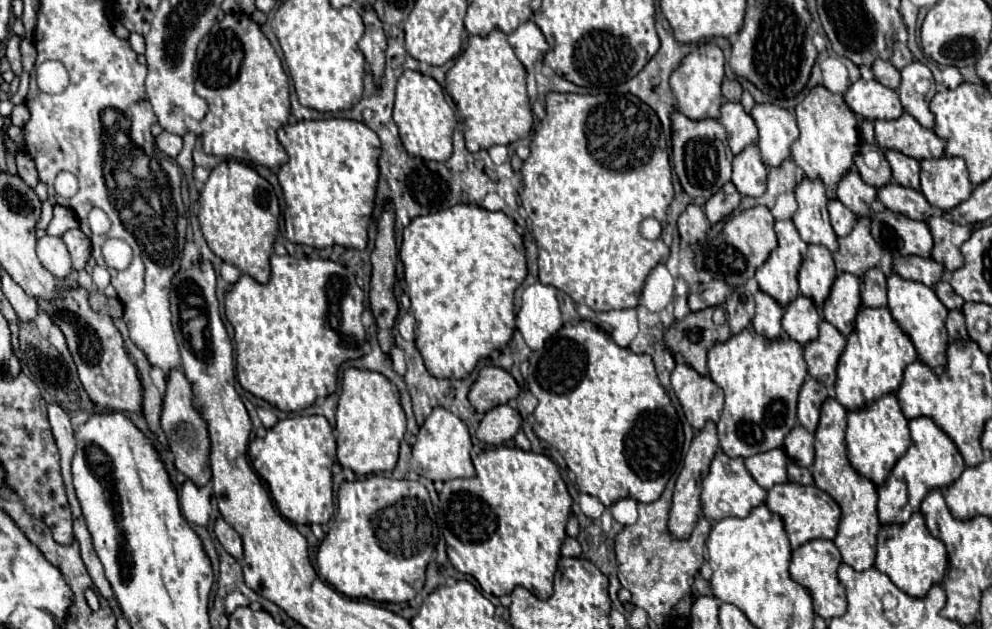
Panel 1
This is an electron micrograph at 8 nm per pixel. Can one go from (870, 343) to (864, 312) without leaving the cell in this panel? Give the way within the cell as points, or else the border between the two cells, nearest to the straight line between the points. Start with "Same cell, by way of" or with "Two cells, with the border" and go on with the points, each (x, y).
Same cell, by way of (868, 328)

